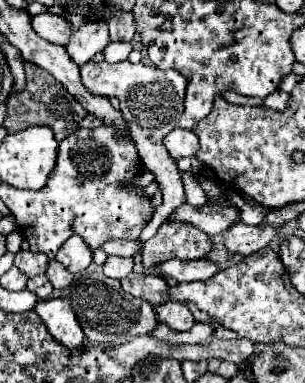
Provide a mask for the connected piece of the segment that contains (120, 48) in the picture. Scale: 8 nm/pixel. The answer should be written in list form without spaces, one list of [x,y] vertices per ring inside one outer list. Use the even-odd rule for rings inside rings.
[[[108,43],[104,49],[104,59],[108,63],[118,63],[118,61],[126,61],[128,55],[132,51],[130,43]]]

